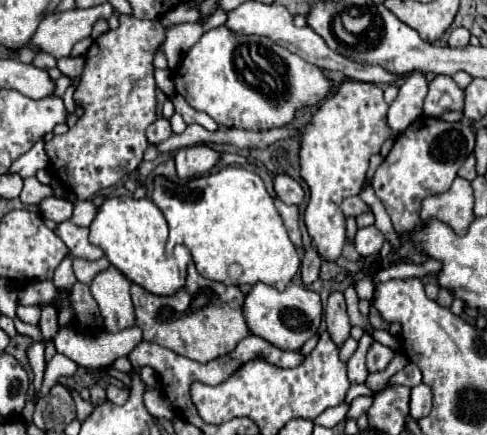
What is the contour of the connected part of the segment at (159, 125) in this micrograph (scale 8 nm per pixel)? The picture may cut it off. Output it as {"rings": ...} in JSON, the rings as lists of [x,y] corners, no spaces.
{"rings":[[[158,118],[156,122],[152,122],[152,124],[146,128],[146,136],[148,136],[148,142],[150,142],[150,144],[160,144],[160,142],[164,142],[170,134],[172,134],[172,130],[170,130],[170,120],[166,120],[166,118]]]}

